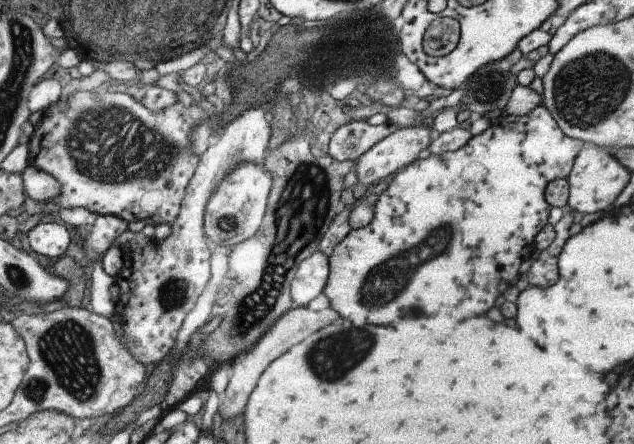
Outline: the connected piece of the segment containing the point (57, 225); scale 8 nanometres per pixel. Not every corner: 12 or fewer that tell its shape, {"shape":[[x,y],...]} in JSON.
{"shape":[[58,219],[40,222],[27,236],[31,250],[62,257],[71,242]]}

